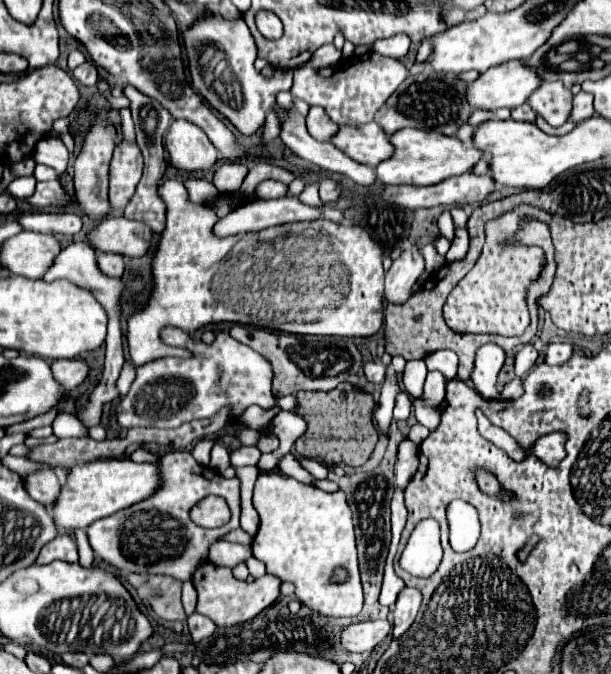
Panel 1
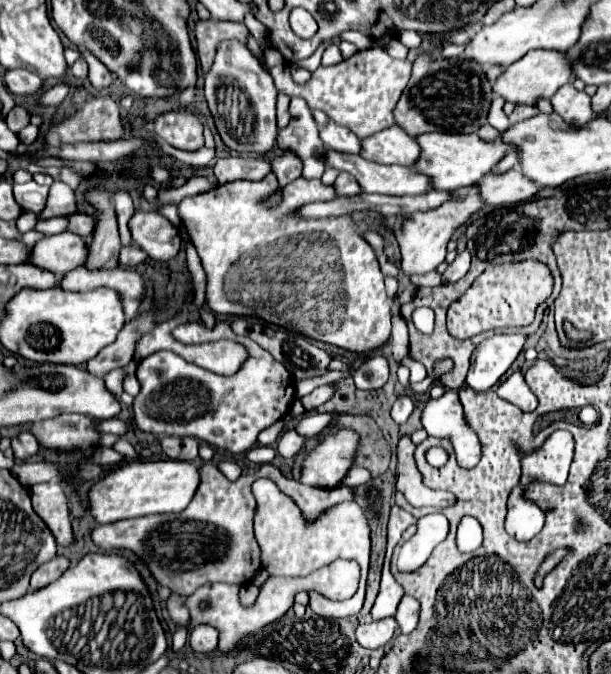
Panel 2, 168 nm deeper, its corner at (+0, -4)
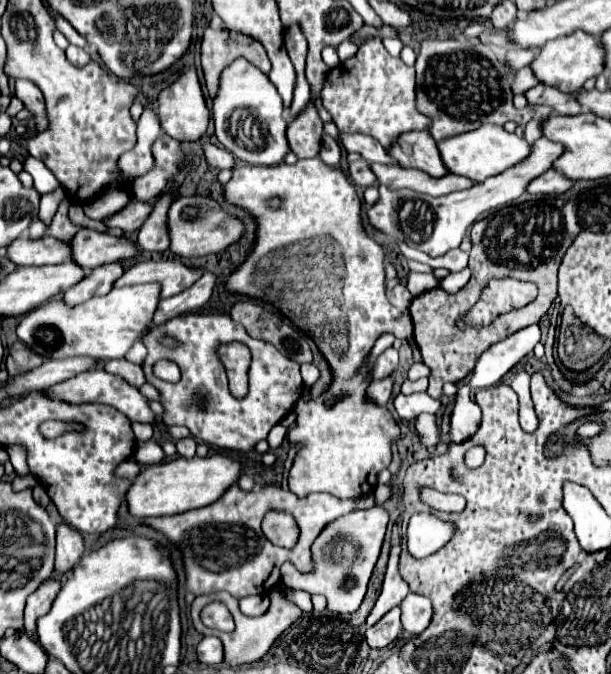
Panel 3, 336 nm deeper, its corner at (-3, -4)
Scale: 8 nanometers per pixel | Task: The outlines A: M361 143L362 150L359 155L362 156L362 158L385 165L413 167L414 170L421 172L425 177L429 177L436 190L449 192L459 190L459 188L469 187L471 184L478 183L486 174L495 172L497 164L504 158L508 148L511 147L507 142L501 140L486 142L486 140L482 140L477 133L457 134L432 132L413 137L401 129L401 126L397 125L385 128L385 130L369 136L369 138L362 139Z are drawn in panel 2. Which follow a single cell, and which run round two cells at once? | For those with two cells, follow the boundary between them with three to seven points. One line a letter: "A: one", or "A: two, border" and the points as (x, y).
A: two, border (416, 137), (420, 152), (413, 167)

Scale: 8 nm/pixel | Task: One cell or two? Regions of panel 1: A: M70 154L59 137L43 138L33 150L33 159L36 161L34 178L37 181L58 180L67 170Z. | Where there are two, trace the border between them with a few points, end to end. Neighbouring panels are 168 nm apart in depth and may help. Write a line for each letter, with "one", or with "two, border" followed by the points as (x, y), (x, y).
A: two, border (36, 163), (50, 165), (59, 176)

